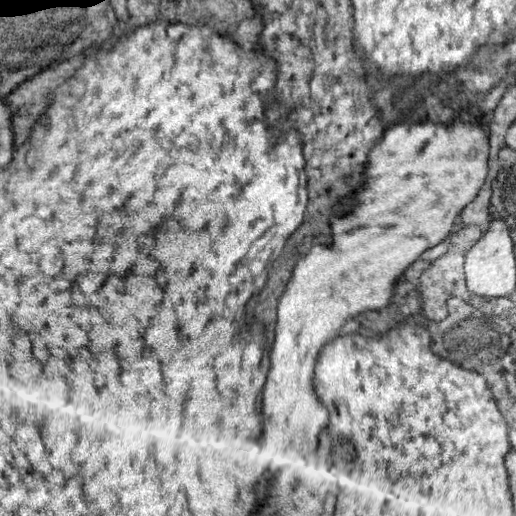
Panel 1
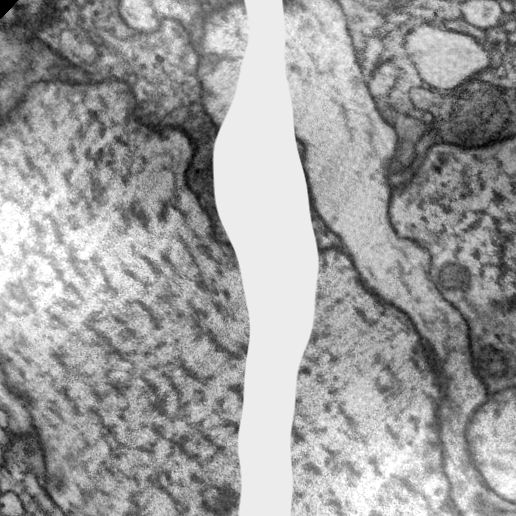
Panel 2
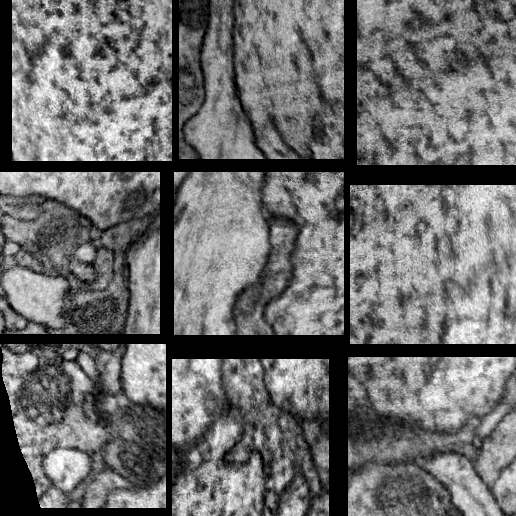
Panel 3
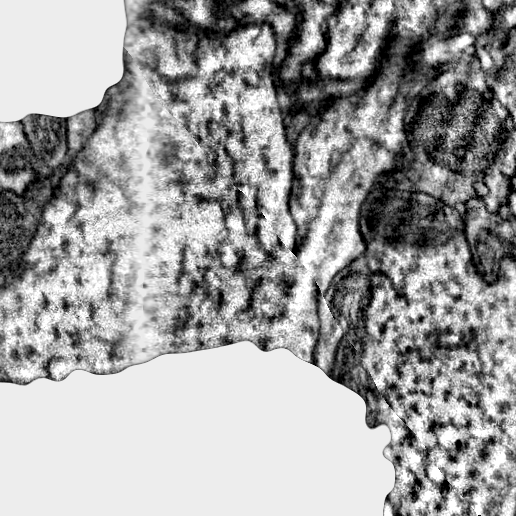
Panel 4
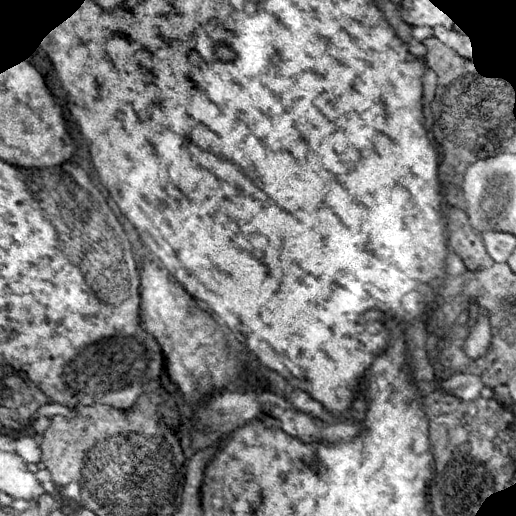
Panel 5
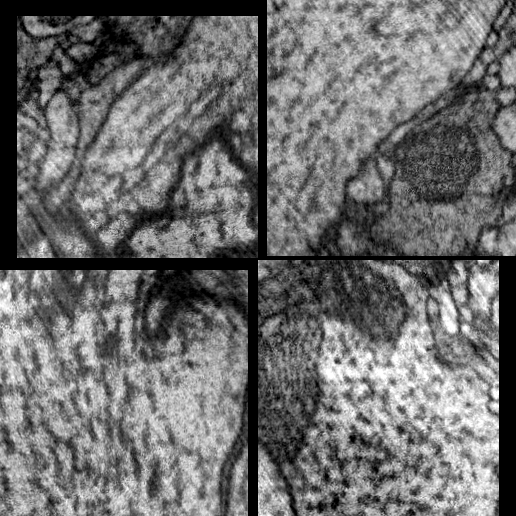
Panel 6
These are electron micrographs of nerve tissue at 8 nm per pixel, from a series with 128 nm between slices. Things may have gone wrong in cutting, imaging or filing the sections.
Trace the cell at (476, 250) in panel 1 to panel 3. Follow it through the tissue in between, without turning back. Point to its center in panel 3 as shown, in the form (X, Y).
(38, 298)

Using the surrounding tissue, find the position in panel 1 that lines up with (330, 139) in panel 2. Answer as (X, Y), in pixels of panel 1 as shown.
(345, 250)

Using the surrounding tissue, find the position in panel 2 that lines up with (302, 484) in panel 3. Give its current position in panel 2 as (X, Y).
(88, 41)

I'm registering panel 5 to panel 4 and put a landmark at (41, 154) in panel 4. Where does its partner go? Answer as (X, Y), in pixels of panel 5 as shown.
(486, 211)

